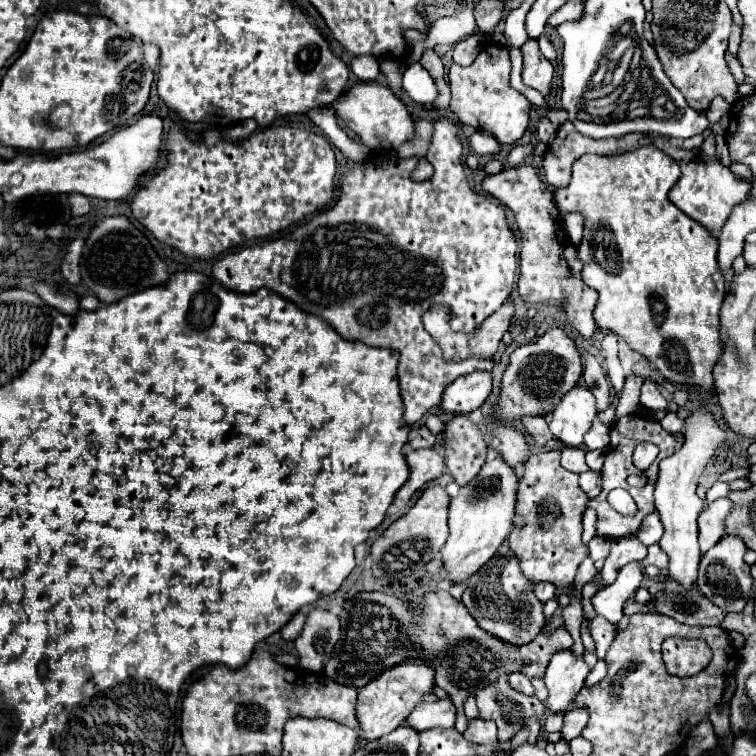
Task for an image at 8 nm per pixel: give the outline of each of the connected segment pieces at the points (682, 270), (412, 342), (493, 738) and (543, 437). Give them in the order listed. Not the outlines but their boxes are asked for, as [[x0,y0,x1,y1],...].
[[555,144,725,390],[212,118,517,426],[463,718,499,744],[523,418,553,446]]

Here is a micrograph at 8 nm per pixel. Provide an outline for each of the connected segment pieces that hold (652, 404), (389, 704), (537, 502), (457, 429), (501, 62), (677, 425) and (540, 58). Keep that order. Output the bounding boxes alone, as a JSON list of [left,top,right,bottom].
[[641,380,667,410],[357,660,435,740],[507,450,589,590],[443,414,485,486],[449,42,531,144],[661,412,683,432],[521,40,553,94]]

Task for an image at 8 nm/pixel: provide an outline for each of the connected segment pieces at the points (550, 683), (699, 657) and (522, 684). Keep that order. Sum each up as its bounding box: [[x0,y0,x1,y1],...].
[[543,650,589,714],[663,638,711,676],[509,674,533,696]]

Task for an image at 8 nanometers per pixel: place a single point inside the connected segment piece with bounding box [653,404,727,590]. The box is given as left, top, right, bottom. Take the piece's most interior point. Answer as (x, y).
(675, 499)

